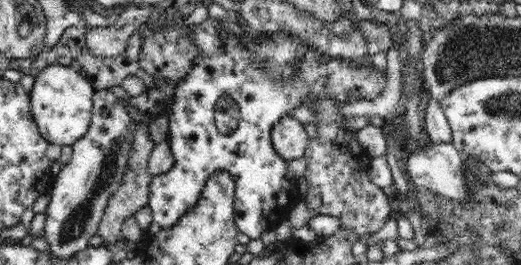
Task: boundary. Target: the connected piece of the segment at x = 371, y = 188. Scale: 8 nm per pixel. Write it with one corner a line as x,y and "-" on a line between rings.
323,100
323,102
309,102
315,108
319,136
311,140
306,147
303,161
305,161
305,178
309,182
307,190
307,206
311,210
321,212
321,215
337,217
345,227
352,227
357,234
369,234
383,228
389,216
389,200
383,194
383,189
371,183
369,179
369,165
373,158
355,140
355,132
345,130
341,126
343,116
337,114
337,102

